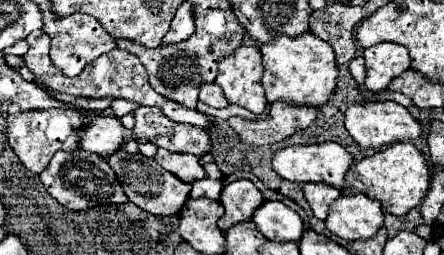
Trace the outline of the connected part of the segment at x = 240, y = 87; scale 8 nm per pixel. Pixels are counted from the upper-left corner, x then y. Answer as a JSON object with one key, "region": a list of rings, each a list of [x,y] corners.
{"region":[[[239,46],[231,56],[219,62],[215,84],[223,90],[231,104],[239,104],[253,114],[263,114],[267,108],[261,86],[263,56],[257,46]]]}

